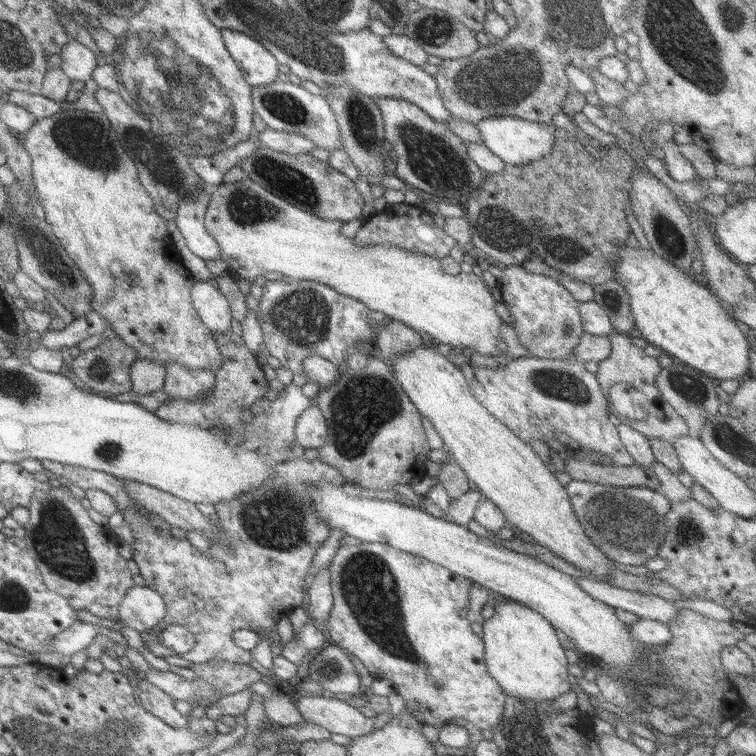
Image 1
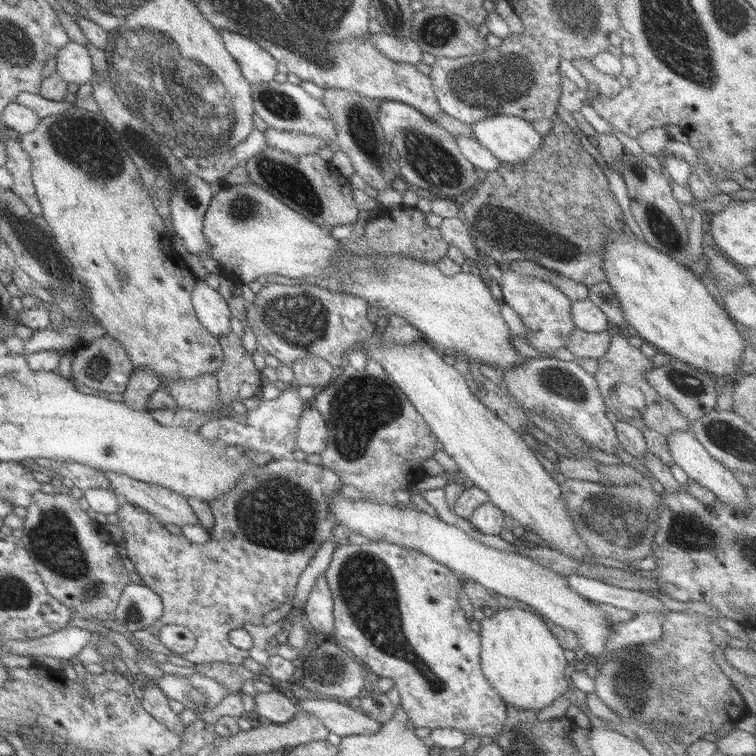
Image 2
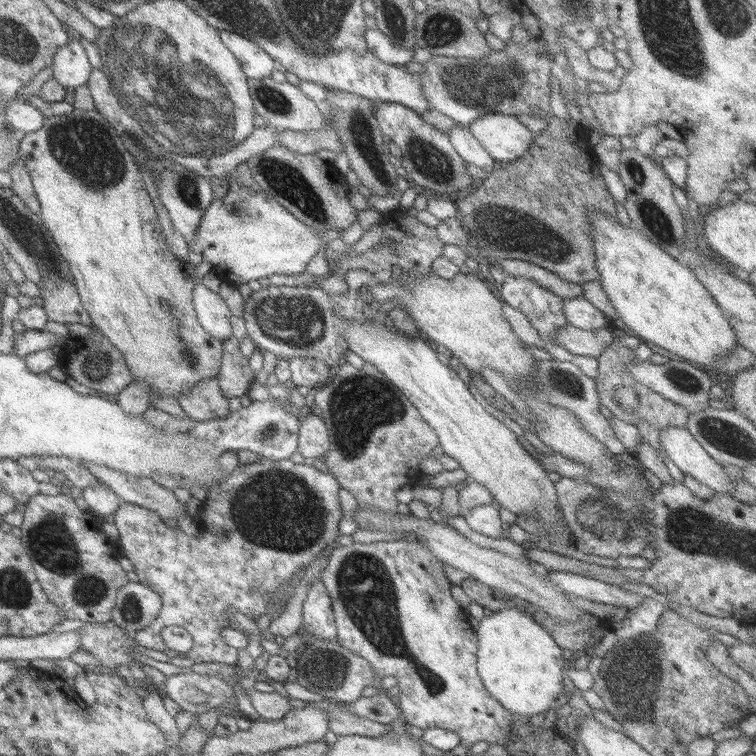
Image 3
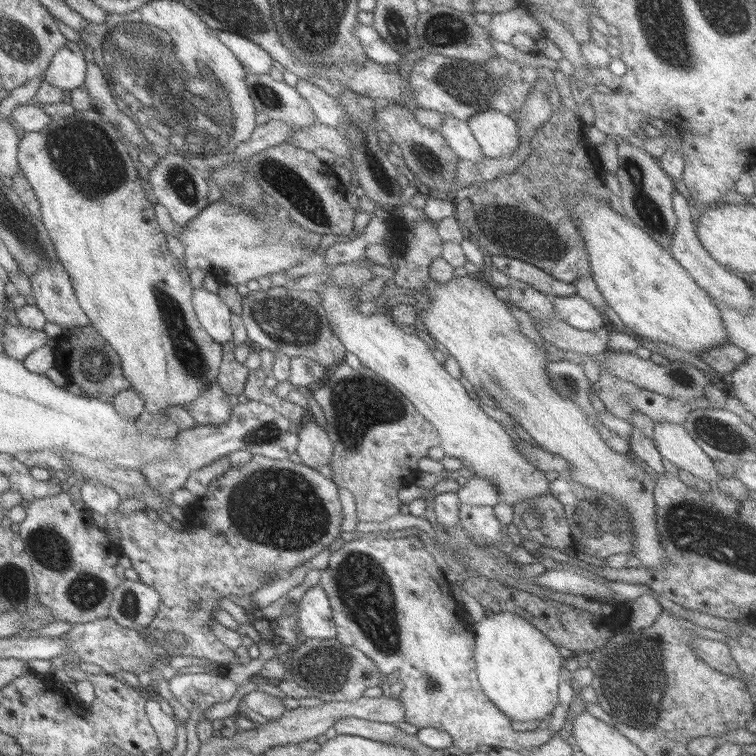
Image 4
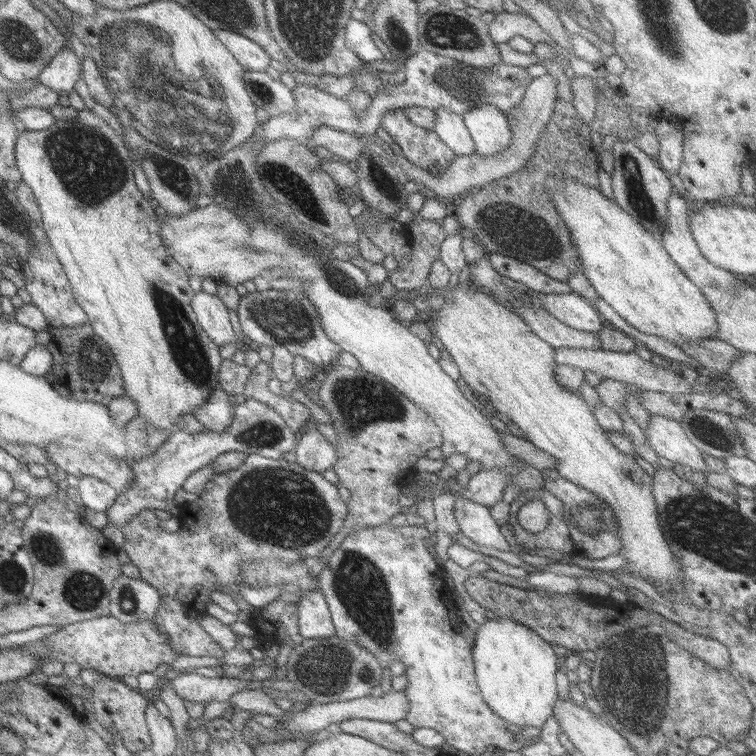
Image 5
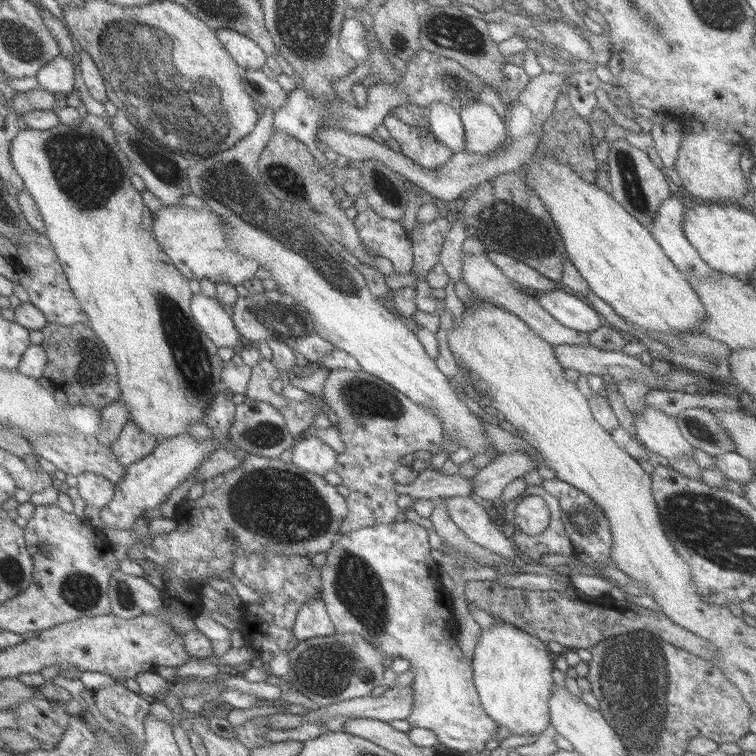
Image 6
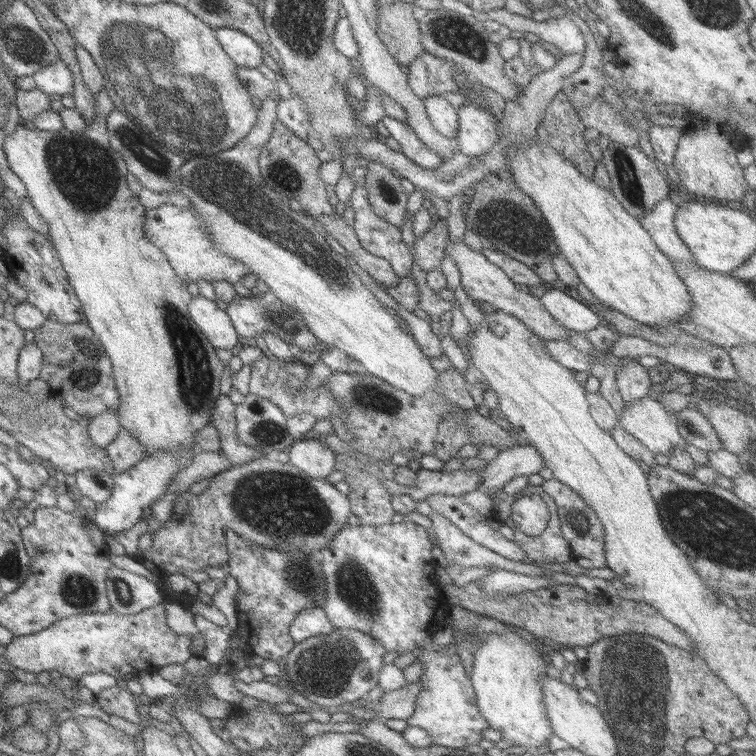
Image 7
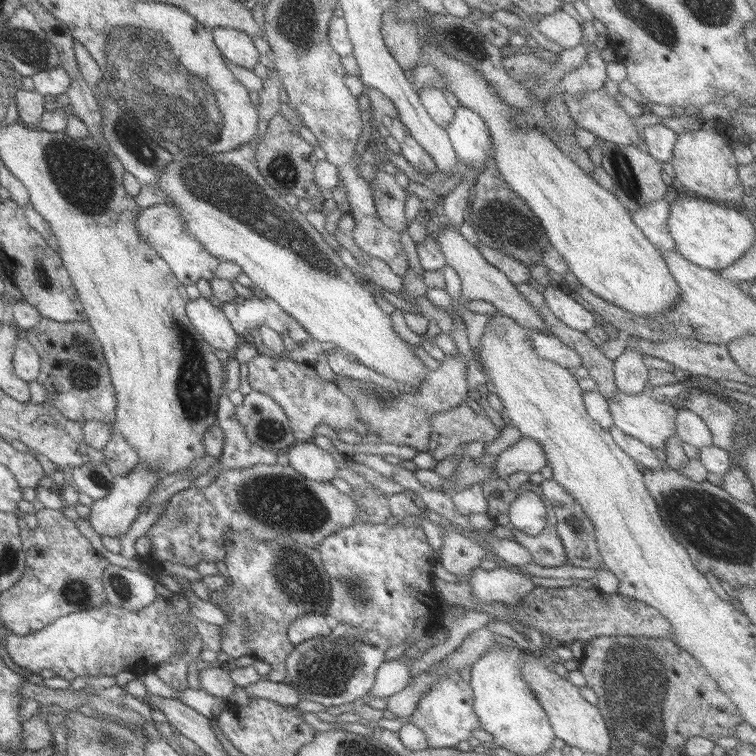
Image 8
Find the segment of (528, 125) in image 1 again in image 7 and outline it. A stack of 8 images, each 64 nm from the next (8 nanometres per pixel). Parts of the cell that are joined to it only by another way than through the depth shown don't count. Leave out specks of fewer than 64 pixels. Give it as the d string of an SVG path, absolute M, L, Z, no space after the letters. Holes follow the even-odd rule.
M461 105L456 108L456 115L457 131L452 142L454 152L478 157L498 142L497 130L501 130L501 125L492 111L477 105Z

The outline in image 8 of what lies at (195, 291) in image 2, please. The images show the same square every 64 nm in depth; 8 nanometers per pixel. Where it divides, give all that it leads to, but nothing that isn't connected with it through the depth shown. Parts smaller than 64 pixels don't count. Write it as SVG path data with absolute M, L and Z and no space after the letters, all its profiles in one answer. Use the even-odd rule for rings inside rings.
M207 298L188 300L184 309L195 330L212 349L228 352L235 349L243 340L235 334L221 309L213 306Z

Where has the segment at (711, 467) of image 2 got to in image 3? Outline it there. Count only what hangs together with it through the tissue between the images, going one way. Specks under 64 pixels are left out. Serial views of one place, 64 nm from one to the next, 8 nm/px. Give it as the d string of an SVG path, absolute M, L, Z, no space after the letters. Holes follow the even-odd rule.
M668 426L658 433L665 456L683 475L707 486L715 495L729 496L733 489L732 481L686 428Z

